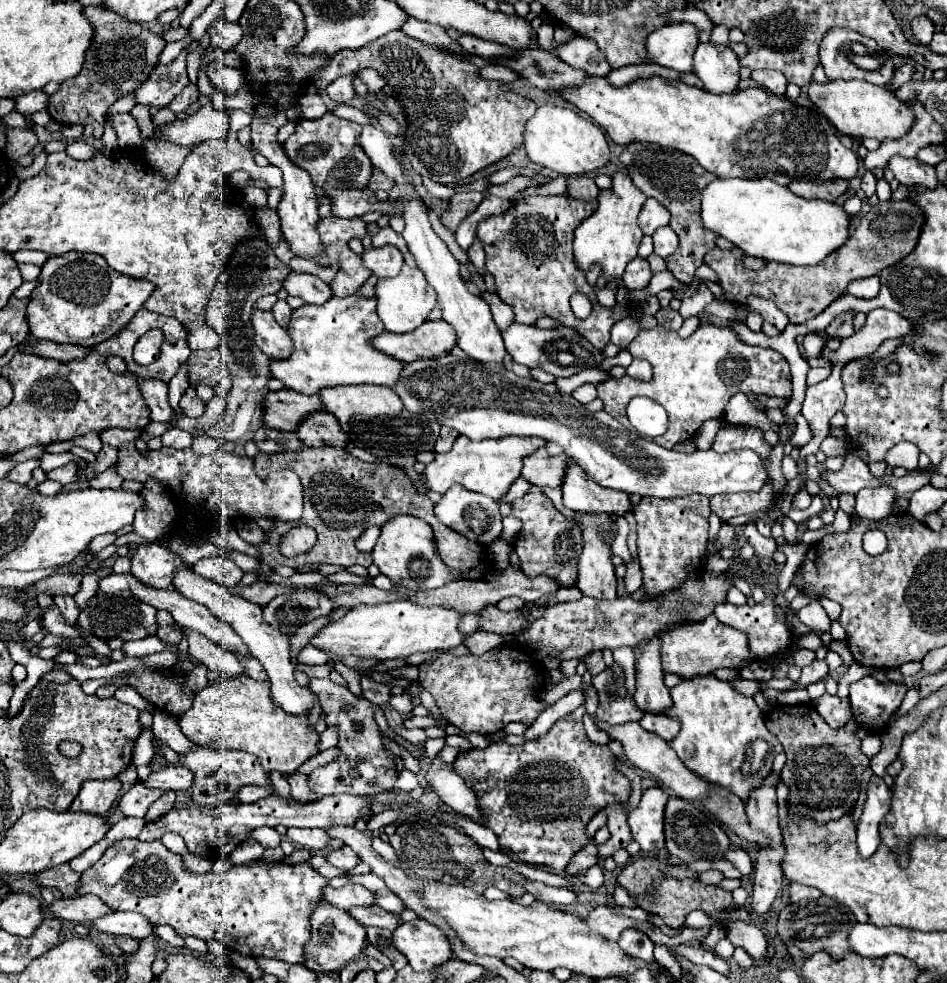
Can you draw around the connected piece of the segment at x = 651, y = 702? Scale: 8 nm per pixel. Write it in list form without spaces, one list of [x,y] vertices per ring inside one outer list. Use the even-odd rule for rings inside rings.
[[[650,639],[634,649],[636,693],[634,701],[642,711],[662,713],[672,705],[660,663],[660,639]]]

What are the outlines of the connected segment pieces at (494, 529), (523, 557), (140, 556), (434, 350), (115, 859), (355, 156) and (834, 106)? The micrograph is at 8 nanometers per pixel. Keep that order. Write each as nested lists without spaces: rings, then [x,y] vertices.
[[[450,487],[442,495],[442,499],[436,503],[434,513],[450,529],[458,531],[460,535],[464,535],[464,537],[468,537],[472,541],[484,543],[484,545],[490,545],[502,533],[502,515],[500,515],[500,509],[498,509],[498,501],[488,499],[488,497],[480,495],[480,493],[468,491],[466,487]]]
[[[534,485],[524,497],[512,503],[512,513],[522,521],[522,531],[524,531],[524,539],[514,543],[524,575],[528,577],[546,575],[546,577],[560,581],[562,585],[574,585],[576,567],[578,567],[578,559],[580,559],[582,545],[584,545],[580,525],[576,521],[566,519],[554,507],[554,503],[542,493],[542,489]]]
[[[158,543],[142,544],[131,558],[130,573],[150,587],[174,589],[172,575],[180,567],[186,567],[186,565],[174,553],[170,553],[166,547],[162,547]]]
[[[426,321],[416,331],[402,335],[384,331],[374,337],[372,345],[402,363],[412,363],[416,359],[436,359],[450,353],[456,345],[456,333],[452,331],[452,325],[444,321]]]
[[[122,839],[118,843],[114,843],[98,863],[94,863],[88,871],[82,873],[80,877],[80,887],[78,887],[78,893],[76,897],[82,897],[86,893],[92,893],[92,895],[98,895],[110,909],[114,911],[138,911],[142,913],[152,925],[170,925],[180,937],[196,937],[196,939],[202,939],[202,941],[218,941],[220,945],[224,945],[226,949],[232,949],[232,951],[238,951],[242,955],[248,955],[248,957],[270,957],[270,959],[280,959],[280,961],[286,961],[286,963],[304,963],[304,947],[310,939],[310,913],[316,905],[316,901],[320,899],[322,895],[322,887],[328,885],[328,879],[322,877],[318,871],[312,869],[310,863],[296,863],[296,865],[288,865],[284,861],[278,861],[278,863],[268,863],[268,861],[250,861],[246,865],[234,865],[232,869],[228,869],[226,873],[214,873],[214,871],[208,871],[208,873],[192,873],[184,867],[184,859],[182,855],[174,855],[170,853],[162,841],[150,841],[150,843],[142,843],[138,839]]]
[[[326,113],[314,121],[298,121],[296,133],[288,139],[288,143],[284,143],[284,149],[292,163],[310,173],[314,185],[322,185],[324,189],[364,189],[372,177],[372,163],[364,155],[358,137],[358,123],[340,119],[334,113]]]
[[[812,81],[808,87],[808,97],[830,119],[830,123],[848,137],[874,137],[878,141],[898,139],[906,135],[914,123],[914,111],[910,103],[900,101],[888,87],[872,85],[868,81]]]

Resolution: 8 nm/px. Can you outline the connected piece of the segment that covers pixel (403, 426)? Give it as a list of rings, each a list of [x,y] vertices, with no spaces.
[[[376,385],[358,387],[332,387],[320,391],[320,399],[326,409],[338,419],[342,431],[350,437],[352,447],[370,451],[372,455],[418,455],[422,451],[434,451],[440,425],[426,415],[410,413],[394,389]]]

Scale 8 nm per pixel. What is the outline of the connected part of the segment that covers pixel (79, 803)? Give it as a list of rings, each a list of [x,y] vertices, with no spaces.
[[[90,779],[82,783],[80,795],[72,803],[72,811],[86,811],[94,815],[108,815],[112,803],[118,799],[122,783],[118,779]]]

